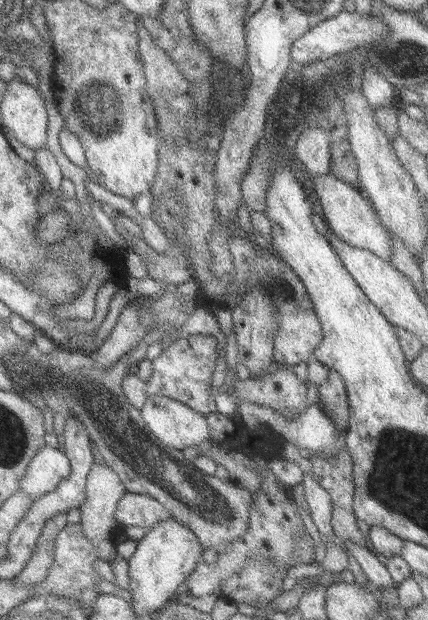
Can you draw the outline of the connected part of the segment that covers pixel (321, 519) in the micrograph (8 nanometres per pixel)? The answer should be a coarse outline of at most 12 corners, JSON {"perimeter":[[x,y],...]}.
{"perimeter":[[304,473],[304,502],[310,520],[328,542],[330,524],[330,496]]}

